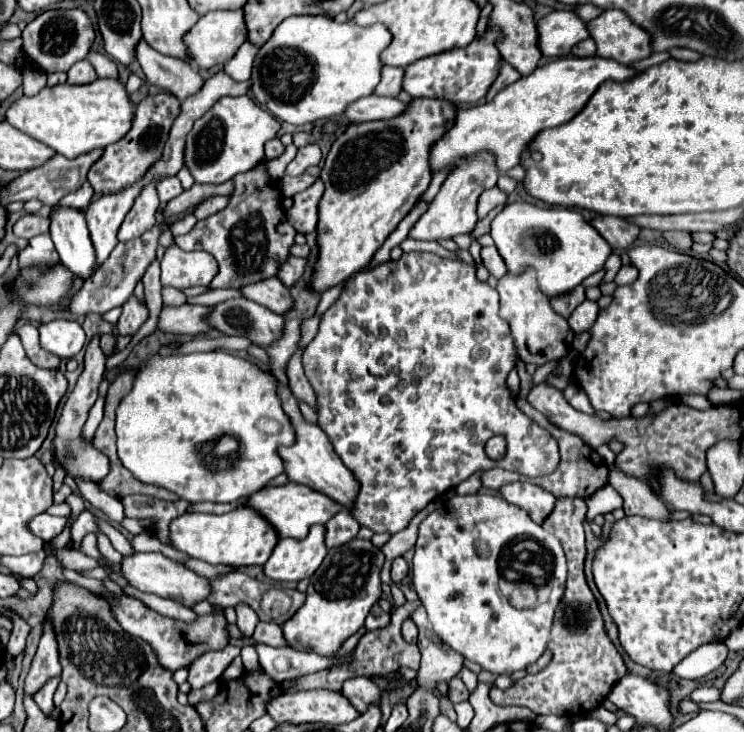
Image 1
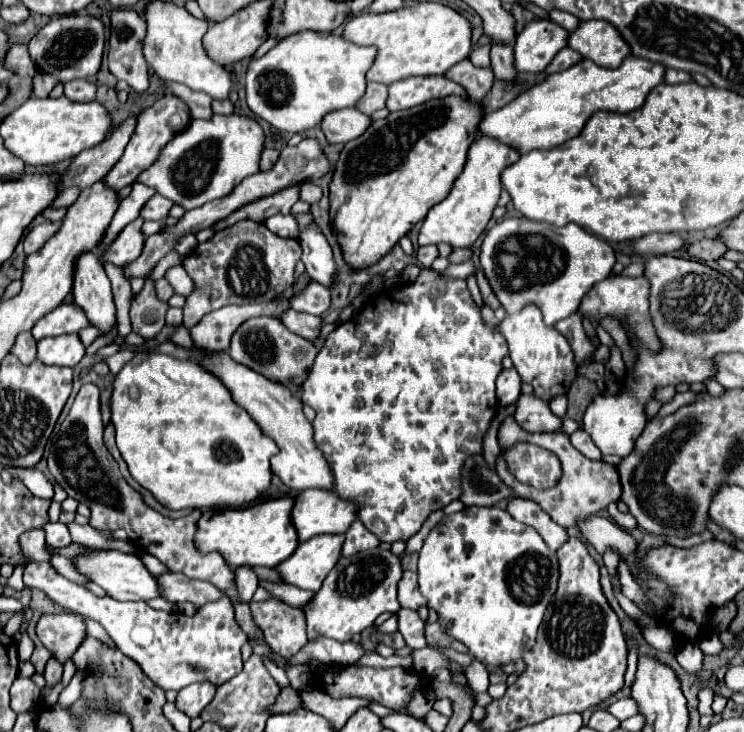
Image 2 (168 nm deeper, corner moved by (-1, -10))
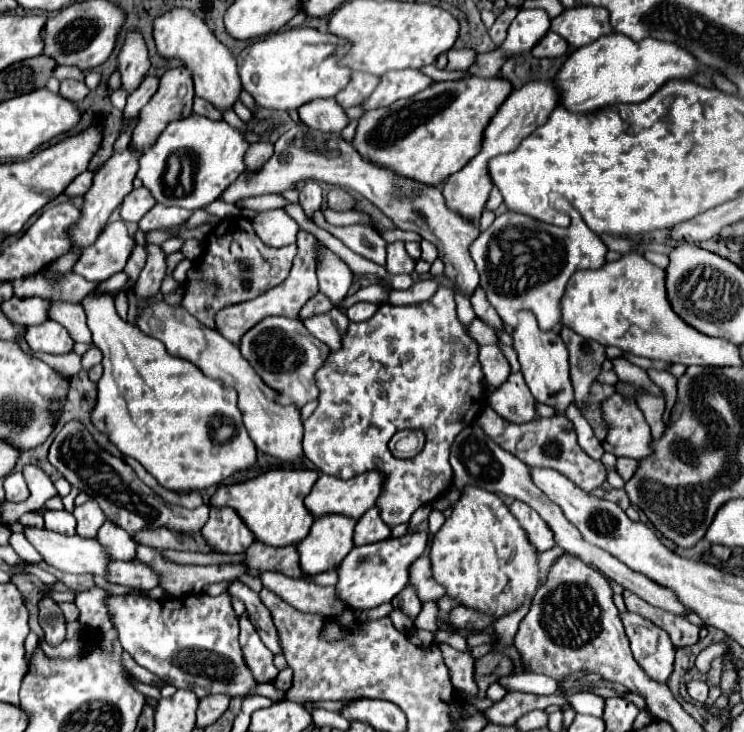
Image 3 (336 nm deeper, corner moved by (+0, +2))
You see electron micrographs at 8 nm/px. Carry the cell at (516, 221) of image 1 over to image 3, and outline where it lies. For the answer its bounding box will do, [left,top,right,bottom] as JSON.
[469,210,607,330]

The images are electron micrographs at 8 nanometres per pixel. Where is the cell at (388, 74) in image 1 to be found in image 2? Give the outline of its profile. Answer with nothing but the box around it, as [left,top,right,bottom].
[356,82,388,114]

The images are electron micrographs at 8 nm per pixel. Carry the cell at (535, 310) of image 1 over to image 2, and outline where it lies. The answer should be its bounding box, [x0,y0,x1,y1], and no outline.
[500,306,576,402]

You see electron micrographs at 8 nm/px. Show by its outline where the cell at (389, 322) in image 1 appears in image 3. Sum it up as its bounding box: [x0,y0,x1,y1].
[305,286,487,528]

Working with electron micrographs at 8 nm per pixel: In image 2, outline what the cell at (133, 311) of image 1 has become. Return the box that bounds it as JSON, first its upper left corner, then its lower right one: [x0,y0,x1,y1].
[130,280,168,338]

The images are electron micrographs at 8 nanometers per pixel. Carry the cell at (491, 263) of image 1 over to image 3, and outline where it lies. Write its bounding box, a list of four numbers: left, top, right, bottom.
[471,286,503,328]

